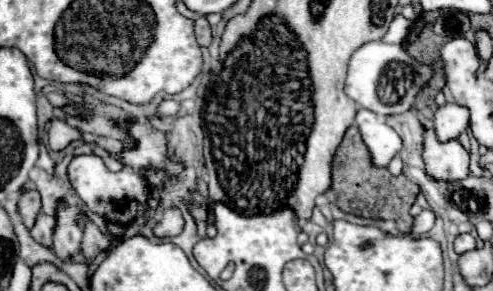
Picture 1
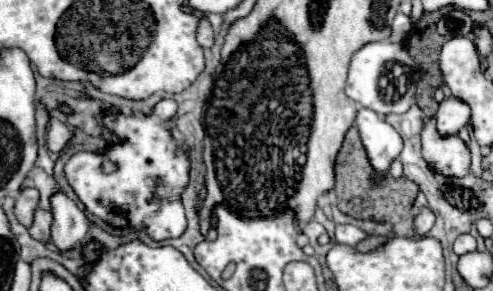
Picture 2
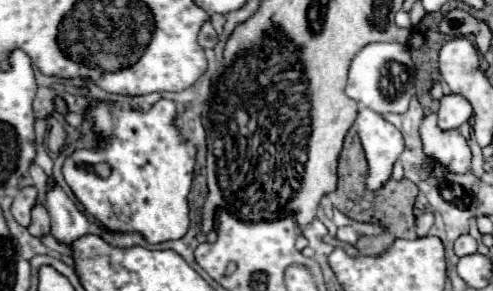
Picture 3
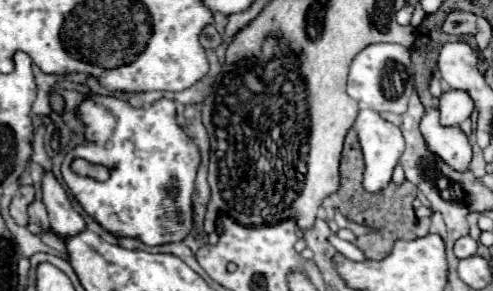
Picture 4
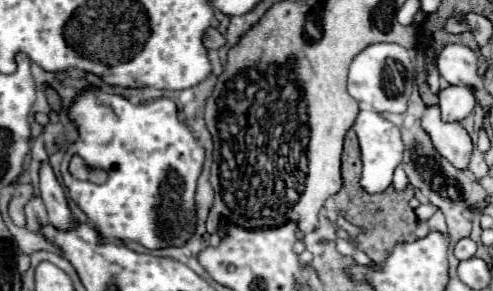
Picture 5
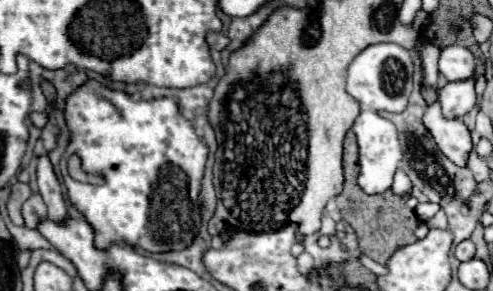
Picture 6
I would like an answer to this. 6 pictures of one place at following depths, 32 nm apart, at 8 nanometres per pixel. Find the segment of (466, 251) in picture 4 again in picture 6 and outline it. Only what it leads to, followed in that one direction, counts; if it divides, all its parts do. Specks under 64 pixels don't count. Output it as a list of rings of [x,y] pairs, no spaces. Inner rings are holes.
[[[462,240],[458,242],[456,250],[454,250],[454,256],[460,260],[460,262],[466,262],[470,258],[474,258],[474,252],[476,252],[476,246],[472,244],[472,240]]]

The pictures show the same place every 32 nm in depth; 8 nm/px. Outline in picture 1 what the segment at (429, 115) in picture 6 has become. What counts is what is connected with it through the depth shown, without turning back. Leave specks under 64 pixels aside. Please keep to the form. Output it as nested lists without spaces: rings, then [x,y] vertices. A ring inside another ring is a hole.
[[[432,128],[424,130],[424,162],[428,176],[432,176],[434,180],[458,182],[470,174],[468,170],[470,156],[462,148],[462,144],[458,140],[440,144]]]

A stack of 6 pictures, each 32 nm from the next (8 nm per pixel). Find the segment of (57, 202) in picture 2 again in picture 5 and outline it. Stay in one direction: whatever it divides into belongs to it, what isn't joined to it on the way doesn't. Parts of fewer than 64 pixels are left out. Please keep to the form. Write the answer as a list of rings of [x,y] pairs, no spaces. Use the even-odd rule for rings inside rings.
[[[44,162],[40,168],[40,192],[42,192],[42,200],[46,204],[46,210],[48,210],[48,220],[54,228],[74,230],[80,224],[78,218],[72,214],[68,200],[64,196],[64,190],[62,190],[60,182],[56,180],[48,162]]]

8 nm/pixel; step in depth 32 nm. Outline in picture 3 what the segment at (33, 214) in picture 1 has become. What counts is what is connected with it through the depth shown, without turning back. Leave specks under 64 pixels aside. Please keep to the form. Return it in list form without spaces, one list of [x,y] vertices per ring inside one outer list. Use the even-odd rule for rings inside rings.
[[[28,186],[28,188],[22,188],[18,192],[18,196],[14,198],[14,204],[12,204],[12,214],[14,218],[18,220],[18,224],[22,226],[30,226],[30,210],[36,206],[36,198],[38,198],[38,190]]]

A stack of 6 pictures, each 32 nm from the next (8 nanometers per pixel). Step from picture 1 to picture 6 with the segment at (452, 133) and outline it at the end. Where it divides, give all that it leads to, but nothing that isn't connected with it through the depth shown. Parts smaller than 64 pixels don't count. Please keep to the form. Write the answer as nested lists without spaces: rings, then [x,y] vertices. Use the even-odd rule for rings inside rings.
[[[462,80],[462,82],[448,82],[440,92],[438,92],[438,102],[442,106],[444,118],[462,118],[476,106],[476,90],[472,80]]]

